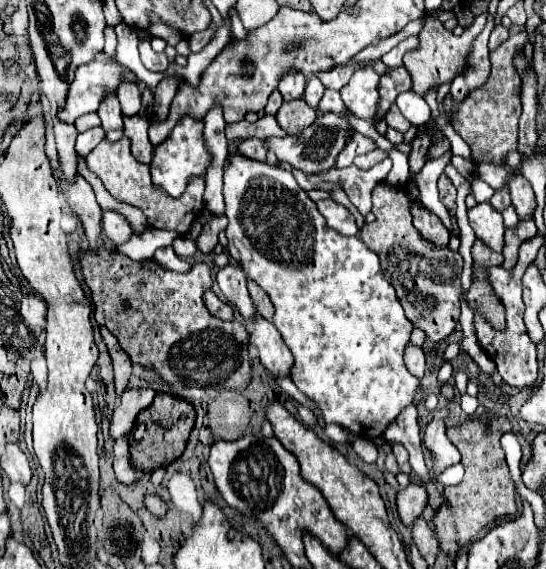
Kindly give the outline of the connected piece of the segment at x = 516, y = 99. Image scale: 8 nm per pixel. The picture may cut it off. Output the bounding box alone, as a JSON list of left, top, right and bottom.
[444,31,526,165]

